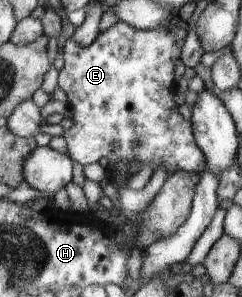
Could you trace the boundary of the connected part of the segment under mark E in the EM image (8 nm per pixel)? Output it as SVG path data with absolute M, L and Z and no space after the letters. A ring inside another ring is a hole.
M172 18L172 26L170 26L170 28L156 28L156 30L140 30L118 21L112 28L108 28L106 32L98 34L96 40L94 40L90 46L86 46L86 48L79 46L70 39L66 41L63 48L64 68L60 70L58 86L66 93L68 97L67 102L73 111L72 122L74 122L74 125L70 130L66 130L63 135L64 140L68 143L68 155L72 160L76 160L77 163L81 163L82 165L88 165L89 163L98 163L101 158L106 158L108 160L108 169L110 169L112 173L127 177L127 180L136 173L117 171L115 166L117 163L137 162L139 163L139 170L142 170L143 166L148 166L151 167L153 172L157 171L158 167L162 165L167 169L167 174L169 175L174 174L174 172L180 172L180 170L184 170L184 172L198 172L198 174L201 174L205 170L207 163L206 154L199 148L198 139L195 137L195 134L192 134L194 128L190 128L190 122L184 120L184 116L180 116L178 106L176 106L176 102L174 102L174 98L172 98L174 66L176 66L176 60L181 58L181 49L183 48L186 34L188 34L188 23L179 18Z

